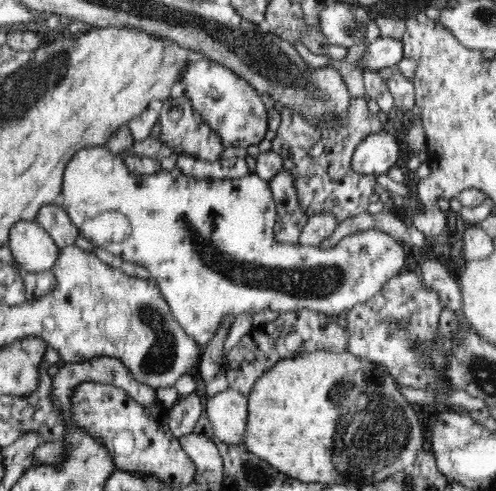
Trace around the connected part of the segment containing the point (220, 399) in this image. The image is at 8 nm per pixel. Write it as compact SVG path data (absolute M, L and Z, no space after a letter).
M228 388L213 397L204 397L204 410L215 440L228 445L244 444L249 420L247 395Z

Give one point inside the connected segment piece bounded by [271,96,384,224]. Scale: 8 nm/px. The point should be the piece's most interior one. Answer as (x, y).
(319, 153)

